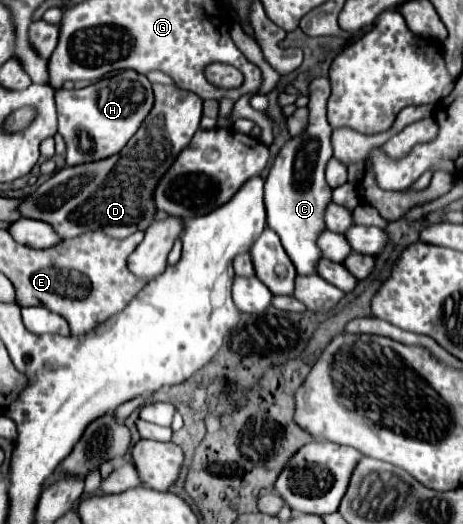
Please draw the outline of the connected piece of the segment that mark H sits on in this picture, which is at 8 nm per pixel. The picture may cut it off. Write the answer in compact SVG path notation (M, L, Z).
M121 71L113 77L103 77L101 81L83 89L57 89L55 103L59 115L59 133L67 141L67 167L117 155L153 109L153 99L149 79L137 71Z

